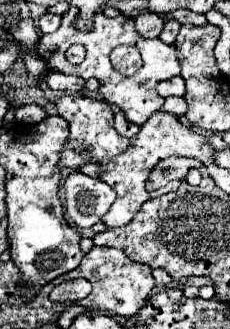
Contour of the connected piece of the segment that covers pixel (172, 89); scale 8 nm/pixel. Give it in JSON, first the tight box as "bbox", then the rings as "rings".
{"bbox":[157,76,185,98],"rings":[[[175,76],[173,80],[167,80],[167,82],[161,82],[157,86],[157,92],[159,96],[167,98],[167,96],[185,96],[185,82],[181,76]]]}

